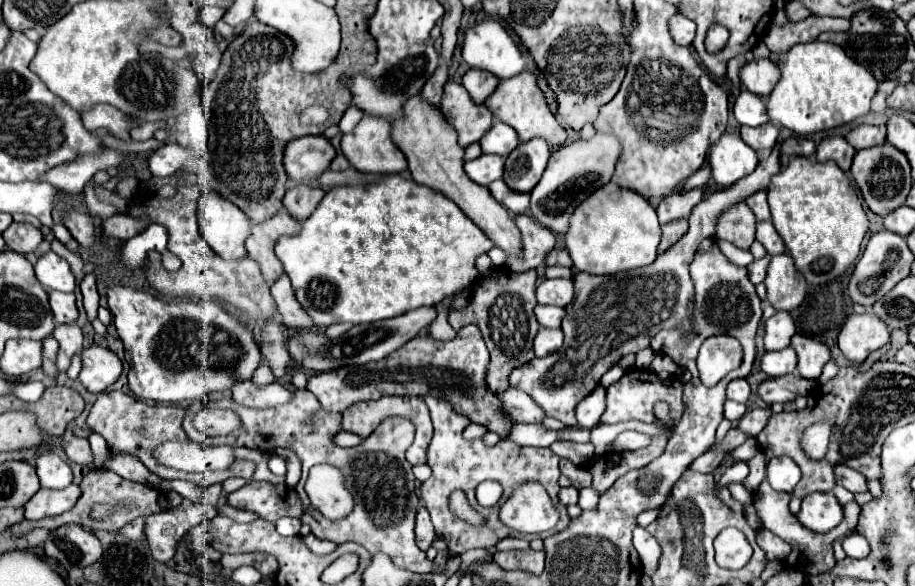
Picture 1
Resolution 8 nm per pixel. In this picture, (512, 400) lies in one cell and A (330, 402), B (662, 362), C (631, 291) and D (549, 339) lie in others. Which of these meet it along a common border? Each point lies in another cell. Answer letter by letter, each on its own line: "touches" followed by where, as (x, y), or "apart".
A: touches (505, 409)
B: apart
C: touches (531, 398)
D: apart

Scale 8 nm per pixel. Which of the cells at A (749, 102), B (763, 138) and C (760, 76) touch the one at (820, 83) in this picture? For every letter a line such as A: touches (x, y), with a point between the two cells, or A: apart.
A: touches (766, 109)
B: touches (774, 122)
C: touches (777, 81)

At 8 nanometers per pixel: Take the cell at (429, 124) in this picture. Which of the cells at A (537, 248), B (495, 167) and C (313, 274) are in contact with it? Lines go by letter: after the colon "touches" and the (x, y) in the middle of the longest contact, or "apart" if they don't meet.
A: touches (520, 238)
B: touches (471, 178)
C: touches (458, 207)

